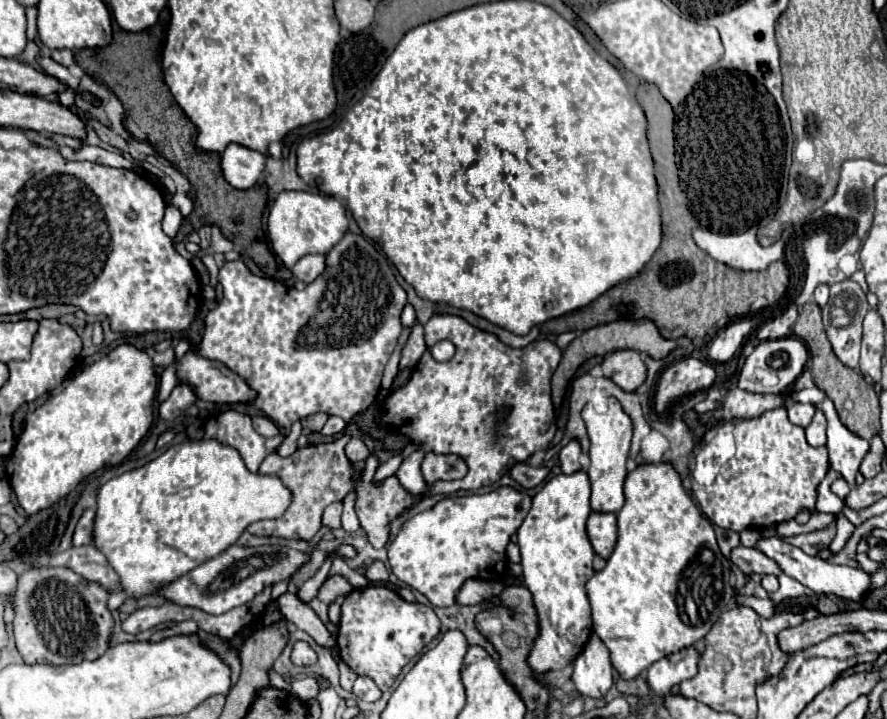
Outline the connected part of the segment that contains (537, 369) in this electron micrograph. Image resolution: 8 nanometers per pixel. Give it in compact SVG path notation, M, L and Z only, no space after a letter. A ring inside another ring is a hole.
M432 315L432 319L424 325L424 333L426 333L426 347L428 347L426 353L418 361L410 381L404 387L398 387L386 395L384 409L378 415L382 425L400 431L414 445L420 445L420 449L410 453L396 471L400 485L408 493L432 497L432 495L450 495L456 491L476 491L484 485L492 485L500 481L500 477L506 475L512 465L524 463L532 453L548 447L548 443L554 439L556 433L554 407L550 399L550 379L562 359L562 351L556 343L540 339L530 343L522 351L512 349L506 347L496 335L476 329L456 315ZM444 339L454 339L456 353L448 363L438 363L432 357L430 347ZM430 451L440 455L448 455L448 453L460 455L468 465L466 477L452 483L428 485L422 477L420 465L426 453Z

